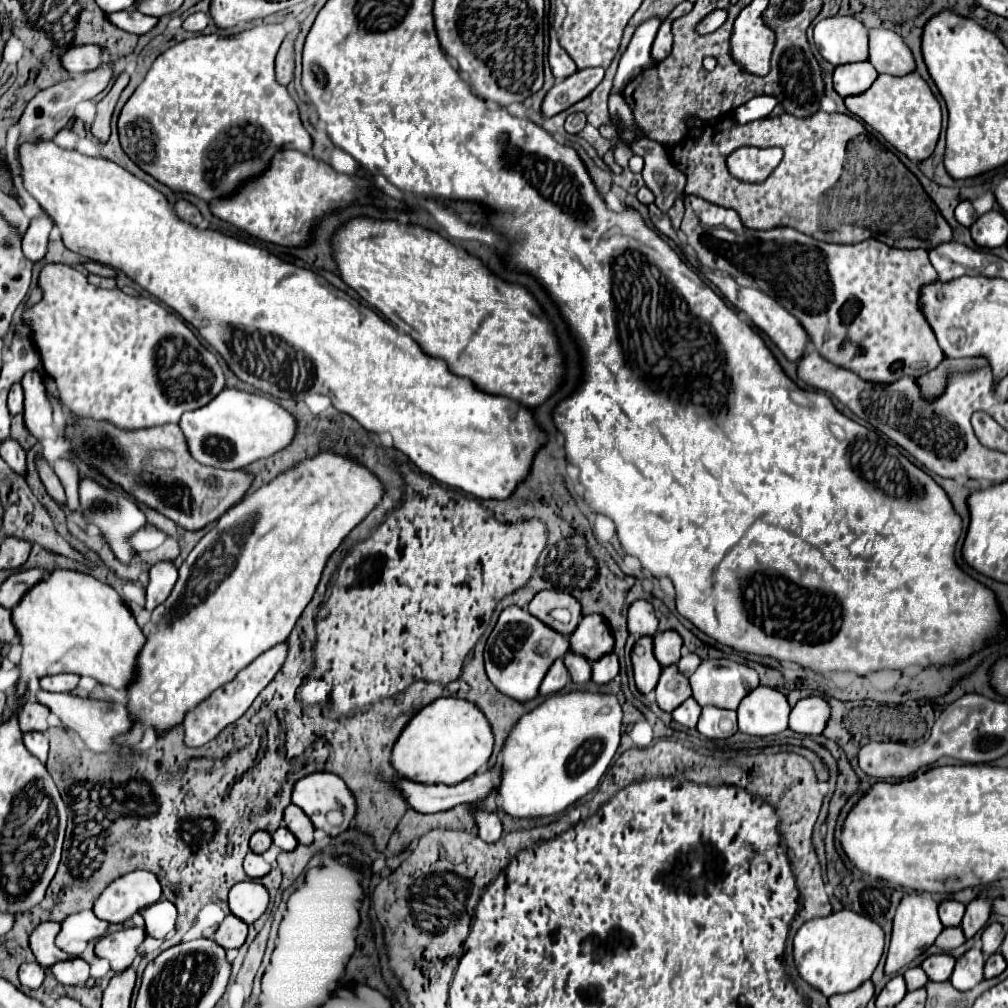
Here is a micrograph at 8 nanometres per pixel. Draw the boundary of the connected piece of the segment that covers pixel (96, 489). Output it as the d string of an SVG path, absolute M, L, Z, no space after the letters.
M93 478L79 480L79 502L81 502L81 510L83 510L85 518L89 520L89 524L93 524L101 532L107 546L115 554L115 558L121 564L131 564L137 558L137 550L129 544L129 536L133 532L145 528L145 524L147 524L147 518L145 518L143 510L139 508L139 504L133 498L129 498L123 490L103 488Z

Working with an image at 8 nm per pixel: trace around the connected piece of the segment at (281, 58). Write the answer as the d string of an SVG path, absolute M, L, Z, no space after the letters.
M297 28L285 38L285 42L281 44L277 58L275 58L275 78L279 84L287 86L293 80L293 42L297 36Z

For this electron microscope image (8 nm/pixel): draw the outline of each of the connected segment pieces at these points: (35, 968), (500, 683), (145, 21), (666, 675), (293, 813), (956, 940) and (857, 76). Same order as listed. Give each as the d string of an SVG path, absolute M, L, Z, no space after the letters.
M33 962L33 964L21 964L21 968L19 968L19 980L21 980L23 986L27 986L27 988L39 988L43 978L45 978L45 970L37 962Z
M509 606L501 612L485 646L487 676L499 692L525 702L537 696L539 684L549 666L565 652L569 652L569 638L557 634L557 630L549 630L549 626L545 626L539 618L533 618L527 610L519 606Z
M121 10L117 14L105 14L105 18L109 18L109 22L125 32L133 32L133 34L147 34L155 24L157 18L153 16L145 16L137 10Z
M665 666L661 672L661 678L655 688L657 704L665 712L673 712L677 706L681 706L691 696L691 686L685 676L679 674L677 666Z
M289 804L283 812L283 826L293 832L293 836L299 840L299 844L311 844L313 842L315 828L301 808Z
M951 926L951 928L943 928L943 932L937 936L935 944L941 948L941 950L951 950L951 948L957 948L965 942L965 936L963 936L963 930L961 926Z
M857 62L857 64L845 64L835 68L833 84L841 98L863 94L869 90L869 86L877 80L877 70L869 62Z

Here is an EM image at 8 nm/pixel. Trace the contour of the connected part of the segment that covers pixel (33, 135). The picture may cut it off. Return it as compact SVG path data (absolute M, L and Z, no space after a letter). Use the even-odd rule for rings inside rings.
M101 62L95 70L87 72L85 77L75 76L69 78L65 82L59 82L59 84L53 84L45 90L41 90L25 108L21 120L19 120L19 126L21 126L21 138L17 142L23 144L23 142L35 142L35 140L53 140L53 136L63 128L67 126L67 122L73 118L73 112L75 112L75 106L83 100L91 100L93 96L97 96L99 92L103 92L107 88L107 84L115 78L115 72L113 72L113 62Z

